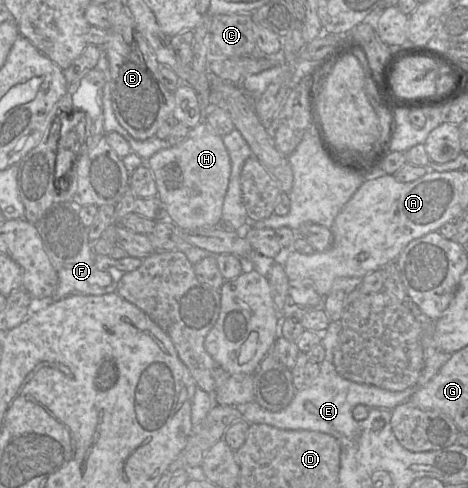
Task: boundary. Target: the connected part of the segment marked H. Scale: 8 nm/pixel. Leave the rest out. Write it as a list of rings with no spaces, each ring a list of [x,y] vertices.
[[[201,120],[190,128],[187,138],[176,146],[161,149],[148,158],[158,197],[170,221],[182,229],[222,226],[222,207],[230,176],[230,158],[222,136]]]

